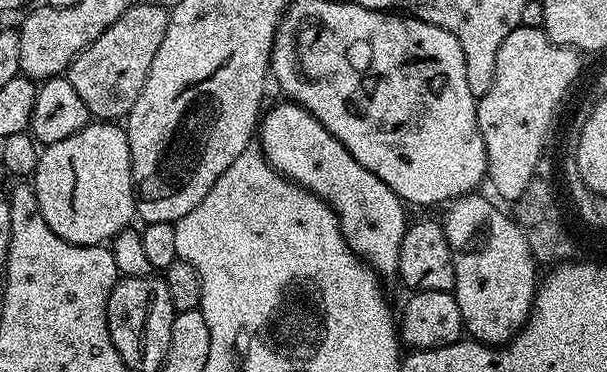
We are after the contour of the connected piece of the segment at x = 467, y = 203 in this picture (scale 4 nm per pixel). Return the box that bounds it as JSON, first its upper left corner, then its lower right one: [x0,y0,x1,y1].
[442,194,538,346]

